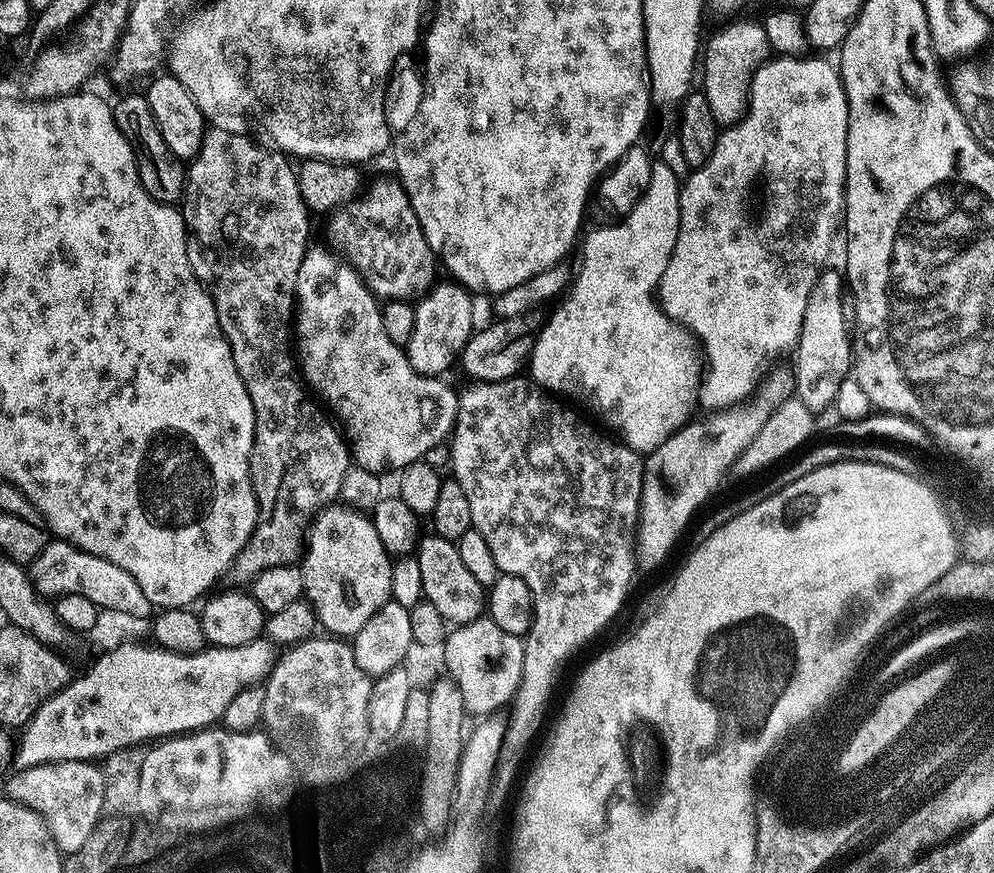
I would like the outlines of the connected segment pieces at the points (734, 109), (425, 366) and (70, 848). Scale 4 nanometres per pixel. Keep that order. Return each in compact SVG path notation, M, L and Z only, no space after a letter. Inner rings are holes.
M728 24L724 32L716 32L706 40L706 56L708 65L703 65L704 85L702 91L708 98L710 114L714 114L717 125L728 126L737 124L748 111L748 98L752 91L750 74L756 72L766 63L766 54L772 52L770 42L764 39L764 25Z
M437 283L419 297L415 305L414 334L410 334L410 342L406 345L406 355L410 366L419 376L443 377L445 375L443 372L452 363L454 365L457 363L458 354L463 351L474 333L471 322L473 297L463 284L451 283Z
M56 760L53 764L21 767L7 777L7 799L34 810L46 822L61 853L76 852L101 819L105 773L87 760Z

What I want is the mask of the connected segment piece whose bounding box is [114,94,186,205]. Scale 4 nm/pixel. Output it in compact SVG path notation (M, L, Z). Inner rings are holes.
M147 95L124 96L120 101L115 101L114 111L116 125L122 130L124 137L132 143L132 149L136 151L136 165L142 186L155 200L175 205L184 195L186 164L173 154L170 146L166 144L166 138L162 138L154 122L154 114L148 105Z

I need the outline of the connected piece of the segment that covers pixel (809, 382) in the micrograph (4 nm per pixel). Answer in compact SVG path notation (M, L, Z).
M826 268L815 280L807 298L802 330L797 340L794 394L813 414L828 409L835 403L838 388L849 375L854 354L848 325L842 320L844 278L836 270Z

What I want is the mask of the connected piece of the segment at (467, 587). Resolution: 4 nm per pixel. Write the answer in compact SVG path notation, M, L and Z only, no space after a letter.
M428 534L421 539L415 553L415 571L422 574L424 600L435 606L438 614L448 621L449 625L459 626L479 620L486 612L485 585L474 578L466 562L462 562L459 547L451 540L444 540L435 534Z

